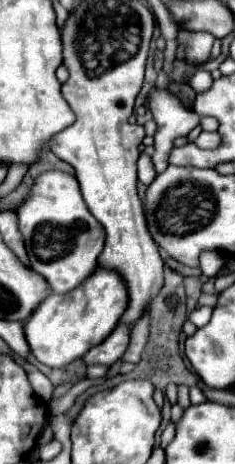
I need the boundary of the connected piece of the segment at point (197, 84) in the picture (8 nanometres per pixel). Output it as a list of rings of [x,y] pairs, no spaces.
[[[197,69],[197,73],[191,77],[191,81],[189,81],[189,85],[191,85],[191,89],[195,91],[195,93],[203,93],[203,91],[207,91],[209,87],[211,87],[211,83],[213,83],[213,79],[211,79],[211,75],[209,75],[209,71],[205,71],[205,69]]]

